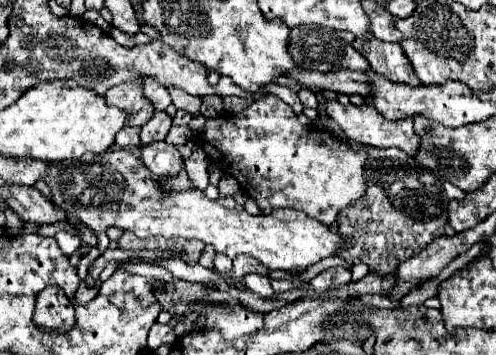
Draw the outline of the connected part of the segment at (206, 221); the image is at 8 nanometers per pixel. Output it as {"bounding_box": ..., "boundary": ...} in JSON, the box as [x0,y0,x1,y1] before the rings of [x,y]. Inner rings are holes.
{"bounding_box":[44,149,350,269],"boundary":[[[112,149],[100,155],[86,153],[76,161],[52,163],[44,181],[54,193],[54,203],[68,213],[74,213],[98,233],[114,225],[136,233],[140,239],[152,235],[162,235],[166,239],[198,239],[230,259],[250,255],[268,269],[308,269],[314,263],[336,255],[342,245],[350,243],[350,239],[344,239],[338,231],[332,231],[328,225],[302,211],[276,209],[270,215],[254,217],[246,211],[226,209],[218,205],[218,201],[210,201],[200,189],[166,193],[144,163],[126,149]]]}

